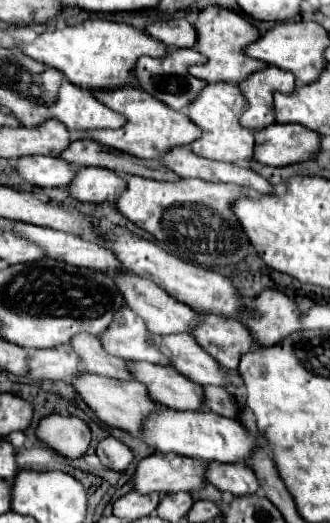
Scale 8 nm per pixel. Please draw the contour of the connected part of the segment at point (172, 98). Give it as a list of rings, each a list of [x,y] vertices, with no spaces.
[[[168,47],[166,55],[160,57],[160,59],[140,57],[140,59],[136,61],[134,69],[132,69],[132,77],[134,77],[136,85],[138,85],[142,91],[150,93],[154,99],[166,103],[168,107],[180,111],[180,109],[188,107],[188,103],[194,101],[194,99],[198,97],[200,89],[206,85],[204,81],[200,81],[200,79],[196,79],[196,77],[192,77],[192,75],[188,73],[188,67],[190,67],[190,65],[198,65],[198,63],[204,63],[204,61],[206,61],[206,57],[202,57],[202,55],[200,55],[198,51],[194,51],[194,49],[172,49],[172,47]]]

